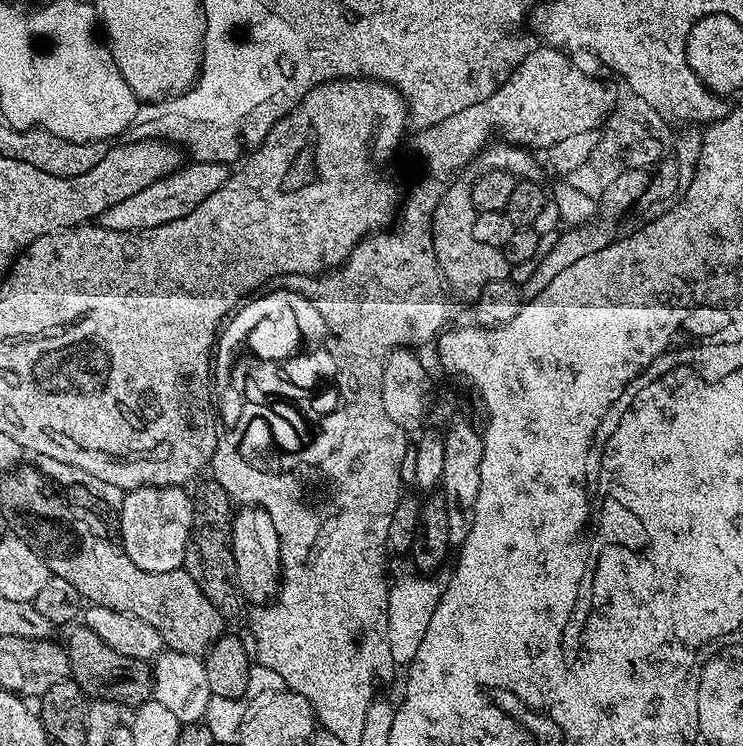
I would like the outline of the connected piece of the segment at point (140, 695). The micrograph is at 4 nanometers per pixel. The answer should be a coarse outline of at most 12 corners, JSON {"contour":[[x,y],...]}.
{"contour":[[73,627],[71,679],[92,700],[153,699],[152,664]]}

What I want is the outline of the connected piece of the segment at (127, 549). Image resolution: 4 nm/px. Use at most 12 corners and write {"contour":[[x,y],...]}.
{"contour":[[133,488],[124,552],[147,572],[183,568],[193,497]]}

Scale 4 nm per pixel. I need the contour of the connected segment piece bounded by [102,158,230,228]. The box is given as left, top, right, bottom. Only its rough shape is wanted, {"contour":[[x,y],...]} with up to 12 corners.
{"contour":[[216,158],[163,176],[102,216],[142,228],[188,212],[222,190],[230,168]]}

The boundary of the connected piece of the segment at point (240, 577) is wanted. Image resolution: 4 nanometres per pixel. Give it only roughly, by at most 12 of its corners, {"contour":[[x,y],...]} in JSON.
{"contour":[[265,508],[232,517],[236,586],[252,606],[280,590],[278,530]]}

